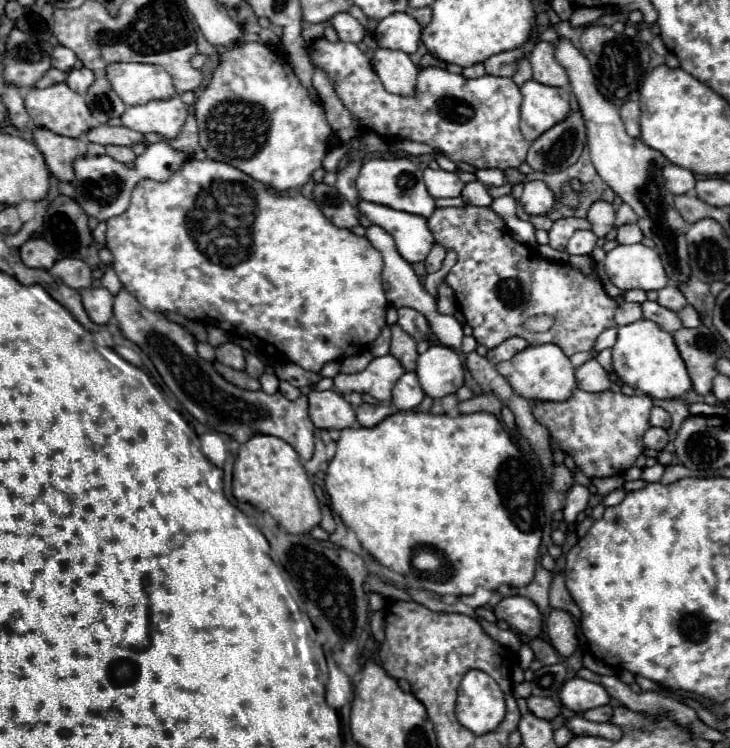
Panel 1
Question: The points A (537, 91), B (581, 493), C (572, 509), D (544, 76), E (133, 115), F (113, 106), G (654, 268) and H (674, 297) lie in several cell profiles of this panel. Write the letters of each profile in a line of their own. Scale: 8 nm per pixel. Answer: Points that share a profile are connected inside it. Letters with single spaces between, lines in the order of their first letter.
A
B C
D
E
F
G
H

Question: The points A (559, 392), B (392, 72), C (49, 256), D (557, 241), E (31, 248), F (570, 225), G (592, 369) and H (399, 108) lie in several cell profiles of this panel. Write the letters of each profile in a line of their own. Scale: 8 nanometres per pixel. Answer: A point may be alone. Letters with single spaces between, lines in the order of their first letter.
A
B
C E
D F
G
H

